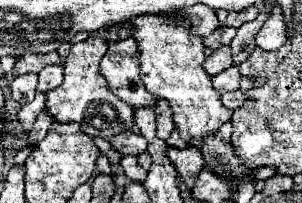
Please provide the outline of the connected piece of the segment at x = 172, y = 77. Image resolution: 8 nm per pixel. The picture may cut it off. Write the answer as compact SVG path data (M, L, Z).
M138 16L132 22L132 36L140 50L142 82L150 94L168 100L180 136L192 140L216 134L218 128L232 118L232 110L222 104L222 92L214 92L214 86L210 84L212 76L208 76L202 66L206 60L206 46L202 44L202 38L194 36L186 22L174 24L168 22L166 16Z

